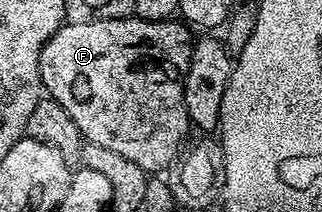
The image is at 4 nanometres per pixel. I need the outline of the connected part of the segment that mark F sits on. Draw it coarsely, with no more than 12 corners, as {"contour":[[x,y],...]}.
{"contour":[[66,22],[44,94],[146,173],[182,154],[195,35]]}

